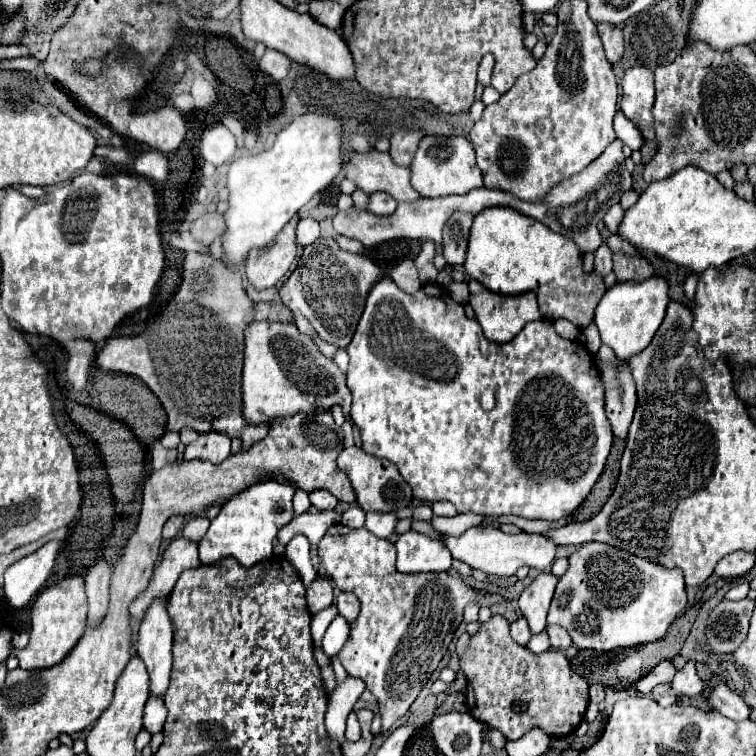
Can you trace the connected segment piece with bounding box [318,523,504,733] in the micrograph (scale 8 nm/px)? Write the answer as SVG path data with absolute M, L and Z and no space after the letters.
M332 525L328 533L322 537L318 545L318 557L322 571L326 577L340 589L354 593L362 607L360 615L354 623L350 623L350 637L348 643L340 649L338 657L348 675L358 677L366 683L366 689L378 699L382 729L380 733L388 731L400 717L406 715L414 699L418 697L420 689L426 685L430 675L436 671L440 659L444 657L456 627L462 623L462 611L468 603L478 603L480 607L492 607L496 603L504 603L500 595L488 595L468 587L460 577L450 573L420 573L420 575L404 575L396 569L396 547L388 539L380 539L372 535L366 527L344 527Z

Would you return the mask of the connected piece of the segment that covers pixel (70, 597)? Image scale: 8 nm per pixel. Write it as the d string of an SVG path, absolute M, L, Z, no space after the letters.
M74 575L64 579L58 585L52 585L52 589L44 589L34 607L32 607L32 631L30 631L30 643L26 649L14 649L12 655L20 659L22 669L48 669L56 663L62 663L64 657L76 647L80 641L80 635L84 635L86 629L86 593L84 593L84 577Z

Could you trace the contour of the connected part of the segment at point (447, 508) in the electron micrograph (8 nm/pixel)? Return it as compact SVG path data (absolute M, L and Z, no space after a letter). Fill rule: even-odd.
M438 501L438 503L432 505L432 509L434 509L434 515L442 515L442 517L454 517L454 515L458 515L456 507L452 503L448 503L448 501Z

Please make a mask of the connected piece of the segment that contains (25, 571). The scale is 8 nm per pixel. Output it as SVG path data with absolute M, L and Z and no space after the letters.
M48 541L36 553L20 559L6 569L4 593L14 607L24 607L48 581L54 571L60 541Z

